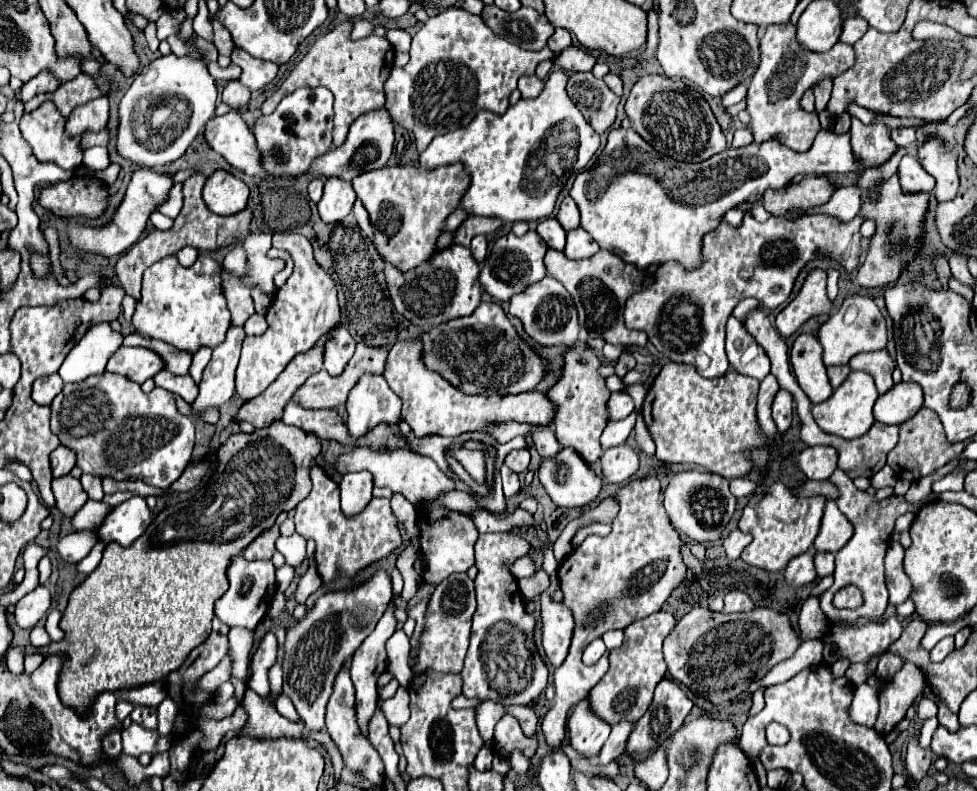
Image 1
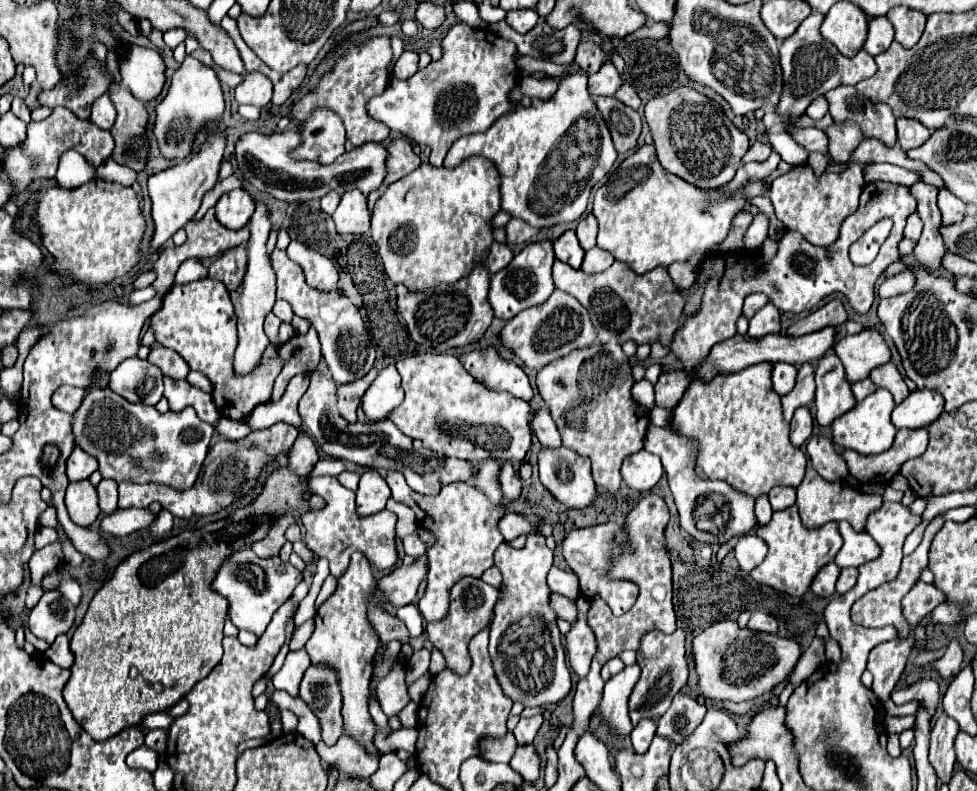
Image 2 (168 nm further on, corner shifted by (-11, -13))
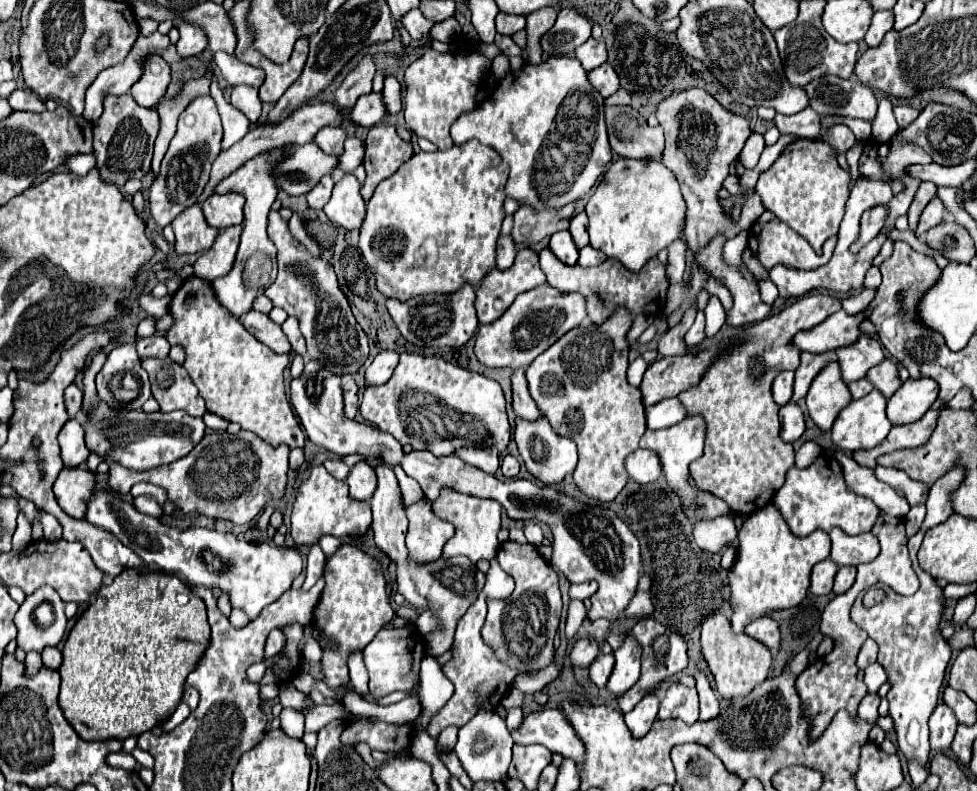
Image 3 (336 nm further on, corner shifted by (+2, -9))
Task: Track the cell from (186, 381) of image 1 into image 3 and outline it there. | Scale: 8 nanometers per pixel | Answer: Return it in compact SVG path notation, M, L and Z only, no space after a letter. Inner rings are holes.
M142 359L142 367L150 375L152 395L160 403L162 411L182 409L192 417L206 413L204 399L196 391L192 379L184 371L184 365L168 359Z

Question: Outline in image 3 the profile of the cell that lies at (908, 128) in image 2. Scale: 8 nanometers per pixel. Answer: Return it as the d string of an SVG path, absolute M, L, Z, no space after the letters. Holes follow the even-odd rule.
M894 105L894 115L896 115L896 121L898 125L904 129L908 127L916 117L918 117L918 109L914 109L912 105Z

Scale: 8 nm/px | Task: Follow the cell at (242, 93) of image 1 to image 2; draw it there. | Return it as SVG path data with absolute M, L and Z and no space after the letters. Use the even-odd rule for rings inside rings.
M245 73L245 79L235 89L235 99L239 105L253 105L253 107L265 107L271 101L273 85L271 81L261 73Z

